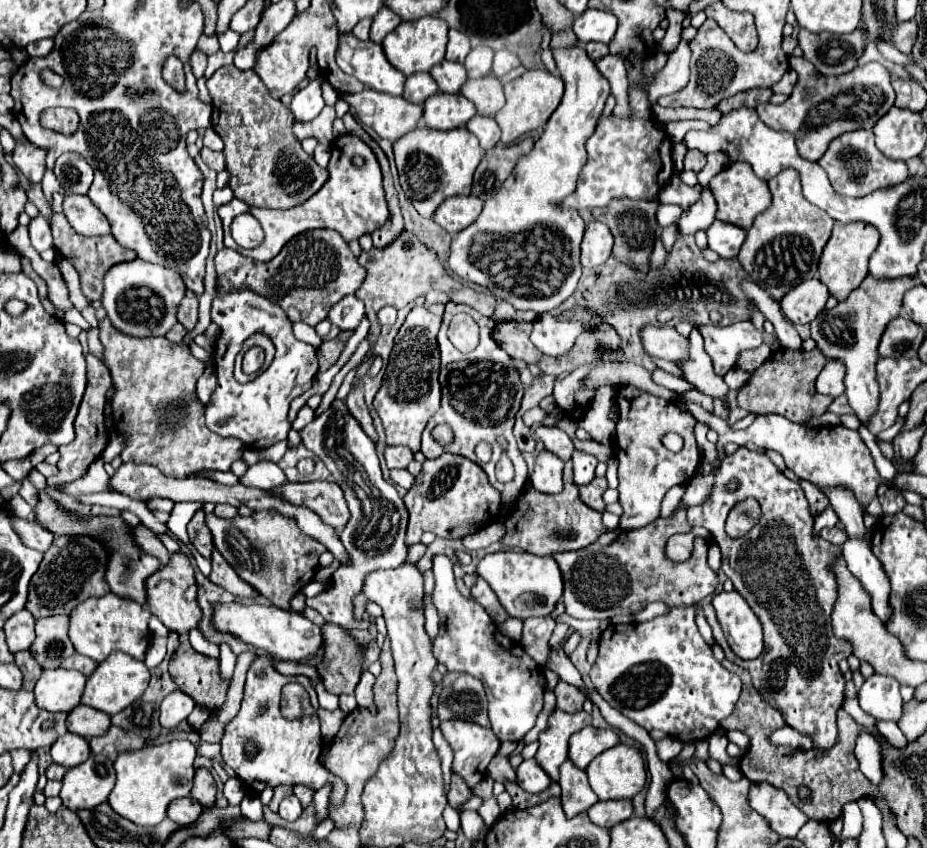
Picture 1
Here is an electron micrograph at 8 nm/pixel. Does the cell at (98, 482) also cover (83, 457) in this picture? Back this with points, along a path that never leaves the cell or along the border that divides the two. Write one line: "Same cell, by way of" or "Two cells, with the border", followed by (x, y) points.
Two cells, with the border (59, 485), (63, 483), (70, 483), (74, 480), (77, 480), (78, 478), (84, 477), (84, 474), (86, 474), (88, 468), (98, 458), (101, 458)

